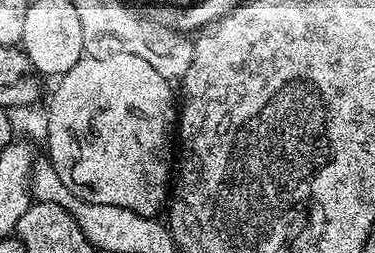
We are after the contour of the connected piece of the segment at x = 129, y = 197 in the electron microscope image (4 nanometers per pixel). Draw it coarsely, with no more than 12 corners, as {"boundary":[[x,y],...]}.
{"boundary":[[83,55],[50,101],[56,175],[81,201],[157,218],[171,82]]}

